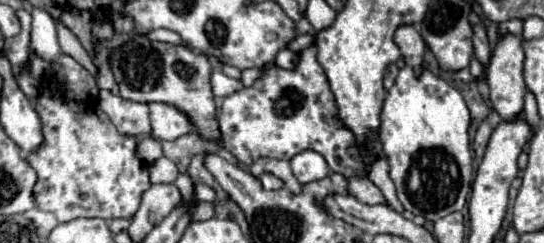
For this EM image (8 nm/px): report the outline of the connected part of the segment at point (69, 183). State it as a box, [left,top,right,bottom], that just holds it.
[29,85,151,223]

